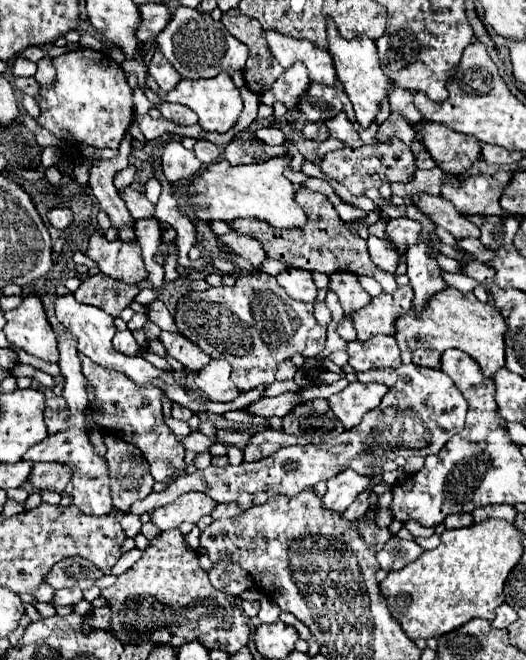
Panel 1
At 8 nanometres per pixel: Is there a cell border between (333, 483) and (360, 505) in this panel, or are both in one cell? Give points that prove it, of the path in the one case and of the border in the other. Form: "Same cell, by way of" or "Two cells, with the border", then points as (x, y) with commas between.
Two cells, with the border (343, 513), (354, 502), (356, 496), (369, 486)

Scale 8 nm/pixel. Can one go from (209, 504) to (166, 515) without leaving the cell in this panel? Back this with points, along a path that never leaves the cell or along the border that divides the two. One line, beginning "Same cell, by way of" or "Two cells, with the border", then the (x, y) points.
Same cell, by way of (187, 508)

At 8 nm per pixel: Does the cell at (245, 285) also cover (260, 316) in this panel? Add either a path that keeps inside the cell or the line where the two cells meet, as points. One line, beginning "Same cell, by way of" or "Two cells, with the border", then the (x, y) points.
Same cell, by way of (255, 301)

